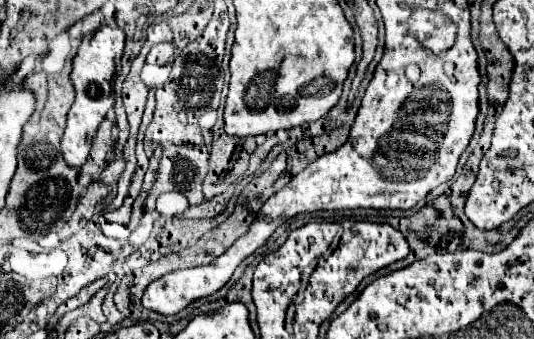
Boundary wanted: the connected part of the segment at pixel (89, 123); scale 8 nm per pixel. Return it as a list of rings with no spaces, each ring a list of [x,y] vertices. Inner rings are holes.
[[[101,27],[91,35],[85,35],[79,47],[79,53],[73,59],[73,71],[71,71],[71,81],[75,87],[75,103],[69,109],[67,115],[67,127],[65,135],[61,139],[61,153],[67,165],[71,167],[81,167],[91,153],[93,137],[103,123],[105,115],[109,109],[115,105],[115,95],[113,95],[113,75],[115,75],[115,59],[121,59],[125,49],[125,33],[121,29],[111,29],[111,27]]]

